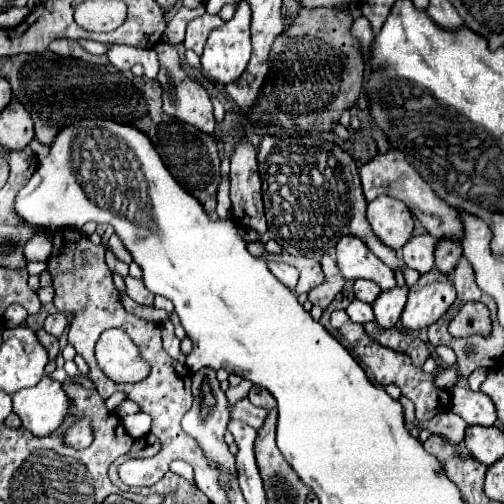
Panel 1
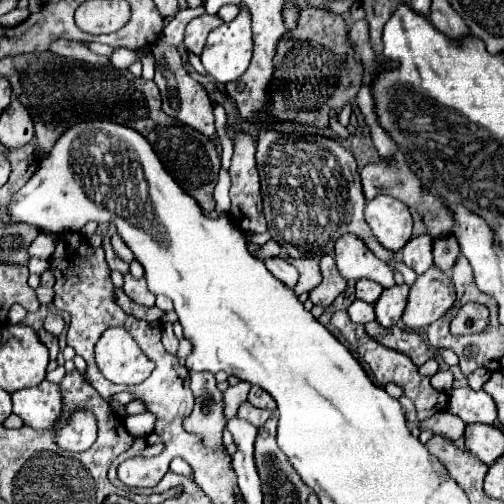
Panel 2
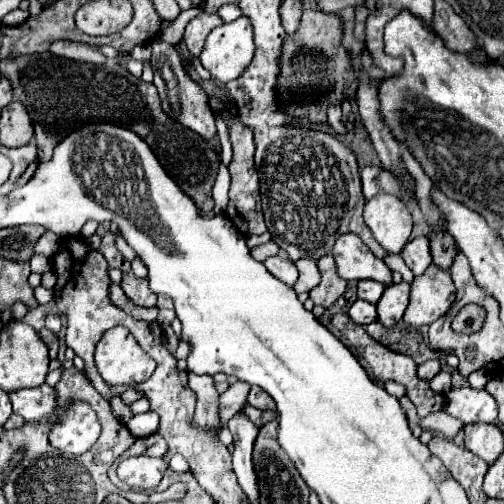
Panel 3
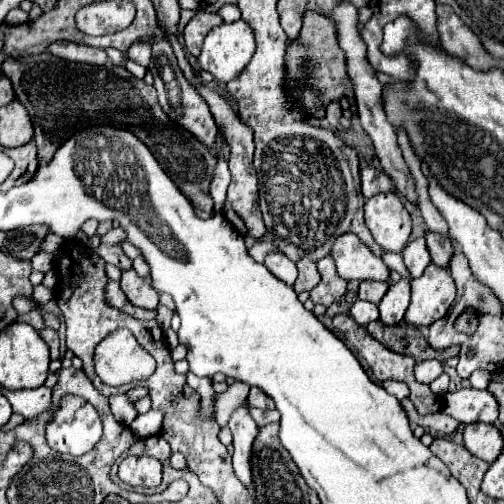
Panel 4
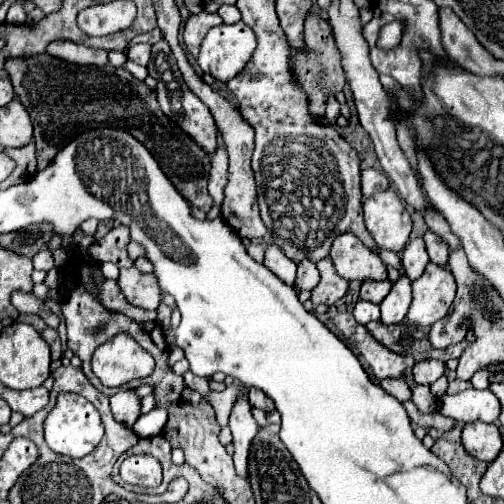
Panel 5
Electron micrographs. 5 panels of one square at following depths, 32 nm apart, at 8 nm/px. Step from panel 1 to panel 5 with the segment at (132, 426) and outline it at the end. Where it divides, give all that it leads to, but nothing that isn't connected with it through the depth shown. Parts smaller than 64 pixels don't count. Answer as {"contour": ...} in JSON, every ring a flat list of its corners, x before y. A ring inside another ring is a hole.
{"contour":[[154,408,152,412,148,414,142,414,140,420,134,424,134,432,140,436,140,438,148,438,148,436,156,436,162,432,164,424,166,424,166,418,168,418,168,412,164,412,164,408]]}

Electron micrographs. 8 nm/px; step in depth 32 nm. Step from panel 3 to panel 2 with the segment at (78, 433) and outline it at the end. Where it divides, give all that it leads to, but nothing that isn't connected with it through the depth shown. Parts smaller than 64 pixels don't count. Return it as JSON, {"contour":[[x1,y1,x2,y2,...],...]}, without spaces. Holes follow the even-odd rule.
{"contour":[[78,408,64,426,54,428,54,440,62,450,68,452,84,452,88,450,98,436,96,418,90,410]]}

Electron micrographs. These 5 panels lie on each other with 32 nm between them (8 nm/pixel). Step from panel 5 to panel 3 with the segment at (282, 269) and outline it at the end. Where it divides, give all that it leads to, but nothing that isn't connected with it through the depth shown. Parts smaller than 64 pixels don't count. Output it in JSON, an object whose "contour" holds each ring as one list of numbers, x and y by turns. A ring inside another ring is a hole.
{"contour":[[276,254,276,256,268,256,264,260,264,266,268,268,270,274,274,274,276,278,280,278,284,284,294,286,294,282,298,280,298,272,292,260,288,260,284,254]]}

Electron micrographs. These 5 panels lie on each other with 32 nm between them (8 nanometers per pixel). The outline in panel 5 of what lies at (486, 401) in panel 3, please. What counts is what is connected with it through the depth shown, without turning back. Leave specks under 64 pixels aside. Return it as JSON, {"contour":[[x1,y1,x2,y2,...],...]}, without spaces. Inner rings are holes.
{"contour":[[468,388,454,396,444,394,438,400,438,412,462,422,496,422,500,416,500,402,488,388]]}

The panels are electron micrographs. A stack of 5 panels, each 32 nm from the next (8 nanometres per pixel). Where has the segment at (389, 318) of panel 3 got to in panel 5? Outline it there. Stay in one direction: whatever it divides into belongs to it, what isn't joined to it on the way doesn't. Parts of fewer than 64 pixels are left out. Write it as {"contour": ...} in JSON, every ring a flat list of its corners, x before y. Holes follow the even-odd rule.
{"contour":[[400,276,398,282,394,282,390,294,380,302,382,322,384,324,398,324,398,322,402,322,406,318,410,302,412,302,410,280,406,276]]}

